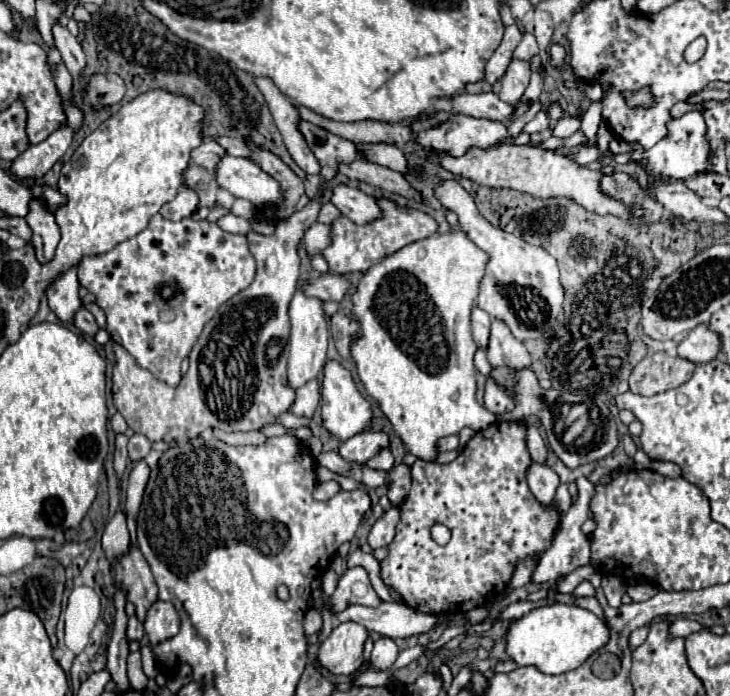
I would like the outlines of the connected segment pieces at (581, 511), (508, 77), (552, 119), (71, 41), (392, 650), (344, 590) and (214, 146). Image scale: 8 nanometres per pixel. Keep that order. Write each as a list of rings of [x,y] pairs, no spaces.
[[[579,477],[577,481],[577,487],[579,487],[579,501],[571,505],[571,509],[567,511],[567,515],[561,519],[559,523],[559,529],[555,533],[555,539],[551,543],[551,547],[543,553],[539,565],[535,567],[533,571],[533,577],[531,577],[531,583],[535,585],[541,585],[541,583],[547,583],[547,581],[555,581],[557,577],[561,575],[569,575],[573,569],[581,567],[581,565],[587,565],[589,563],[589,537],[581,531],[581,525],[587,521],[587,513],[589,513],[589,501],[591,501],[591,493],[593,493],[593,483],[587,481],[587,477]]]
[[[513,59],[509,63],[509,67],[507,67],[507,73],[499,81],[497,95],[505,103],[515,105],[521,99],[521,95],[525,93],[527,85],[529,85],[529,75],[531,75],[529,63],[527,61],[521,61],[521,59]]]
[[[549,103],[545,111],[547,111],[547,117],[549,117],[549,127],[551,127],[551,129],[553,129],[553,127],[557,125],[557,121],[565,115],[565,113],[563,113],[563,107],[561,107],[559,103]]]
[[[59,23],[53,27],[53,37],[55,37],[55,47],[59,49],[61,59],[67,65],[71,77],[73,79],[81,79],[83,71],[85,71],[85,53],[83,53],[83,47],[81,47],[79,39],[75,39]]]
[[[381,637],[379,641],[375,641],[375,647],[373,647],[373,653],[371,653],[371,659],[369,661],[371,661],[371,665],[375,669],[385,671],[385,669],[389,669],[395,663],[397,653],[399,653],[399,649],[393,643],[393,639]]]
[[[351,567],[347,573],[339,579],[339,585],[331,597],[323,599],[323,607],[327,607],[333,615],[341,613],[349,605],[365,605],[375,607],[381,599],[373,591],[367,571],[363,567]]]
[[[205,139],[197,149],[191,153],[191,163],[203,165],[207,169],[215,169],[217,163],[227,155],[227,151],[213,139]]]

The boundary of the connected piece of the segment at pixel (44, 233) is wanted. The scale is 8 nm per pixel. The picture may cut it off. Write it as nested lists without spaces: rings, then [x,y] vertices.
[[[31,201],[29,215],[25,221],[33,229],[31,245],[35,249],[39,263],[49,263],[55,257],[55,249],[61,241],[61,229],[53,217],[53,213],[43,205],[43,201]]]

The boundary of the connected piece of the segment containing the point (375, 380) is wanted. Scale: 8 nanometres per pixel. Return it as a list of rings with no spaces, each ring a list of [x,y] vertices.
[[[453,229],[445,235],[431,235],[417,243],[403,247],[399,253],[387,257],[363,273],[363,279],[353,293],[353,313],[361,325],[361,339],[351,345],[351,355],[357,363],[359,379],[367,393],[379,403],[385,417],[391,421],[395,435],[403,441],[407,451],[423,461],[435,461],[439,455],[437,441],[451,433],[469,427],[475,432],[487,429],[496,422],[495,414],[477,403],[477,369],[473,357],[477,345],[471,339],[471,309],[475,305],[479,283],[483,279],[489,255],[481,251],[465,231]]]

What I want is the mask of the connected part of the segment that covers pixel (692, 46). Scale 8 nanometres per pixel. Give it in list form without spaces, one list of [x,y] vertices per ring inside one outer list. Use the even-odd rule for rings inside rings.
[[[697,37],[693,43],[689,43],[689,47],[685,49],[685,61],[687,63],[699,61],[703,57],[703,45],[707,45],[707,41],[703,37]]]

